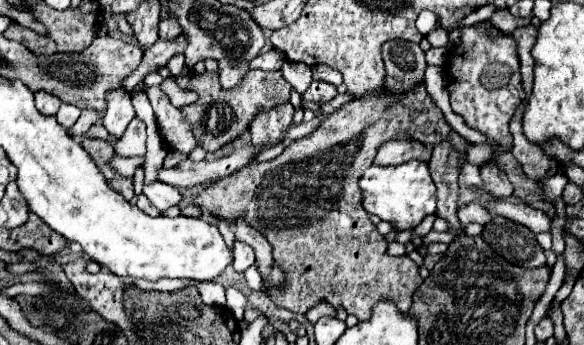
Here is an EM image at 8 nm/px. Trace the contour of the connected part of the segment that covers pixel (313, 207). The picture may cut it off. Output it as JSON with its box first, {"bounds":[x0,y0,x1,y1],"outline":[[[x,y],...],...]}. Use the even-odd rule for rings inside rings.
{"bounds":[194,84,470,322],"outline":[[[420,84],[420,88],[416,86],[404,96],[394,96],[392,92],[384,90],[384,94],[346,102],[334,114],[326,116],[324,124],[320,124],[320,128],[316,128],[312,136],[290,142],[274,160],[248,164],[248,168],[240,168],[236,176],[226,176],[224,180],[212,182],[194,198],[194,206],[198,206],[202,214],[208,214],[212,218],[224,218],[232,222],[244,220],[270,242],[270,246],[274,248],[274,264],[282,266],[286,272],[284,290],[278,292],[266,288],[266,294],[274,300],[274,304],[296,314],[306,314],[320,302],[328,302],[336,310],[342,308],[348,314],[356,316],[360,322],[372,316],[372,308],[380,300],[394,302],[400,312],[406,312],[412,304],[412,294],[422,282],[418,266],[408,256],[392,258],[386,254],[384,236],[378,234],[376,226],[370,222],[368,212],[360,204],[358,180],[364,170],[372,166],[380,144],[388,140],[418,140],[422,144],[436,146],[448,136],[458,146],[458,152],[466,152],[470,148],[470,144],[446,124],[440,108],[432,102],[424,84]]]}

